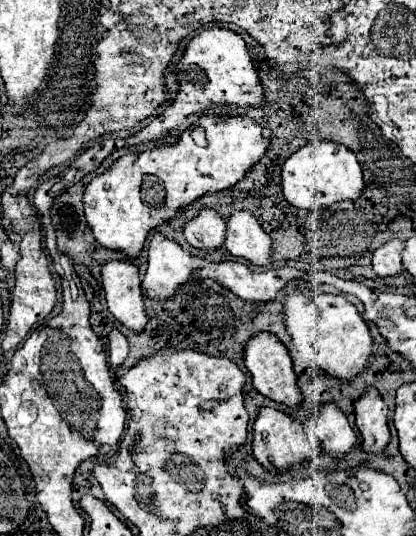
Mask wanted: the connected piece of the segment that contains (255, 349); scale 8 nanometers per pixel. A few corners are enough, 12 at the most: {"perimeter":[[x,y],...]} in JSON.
{"perimeter":[[254,334],[244,364],[254,388],[298,406],[288,348],[274,334]]}

